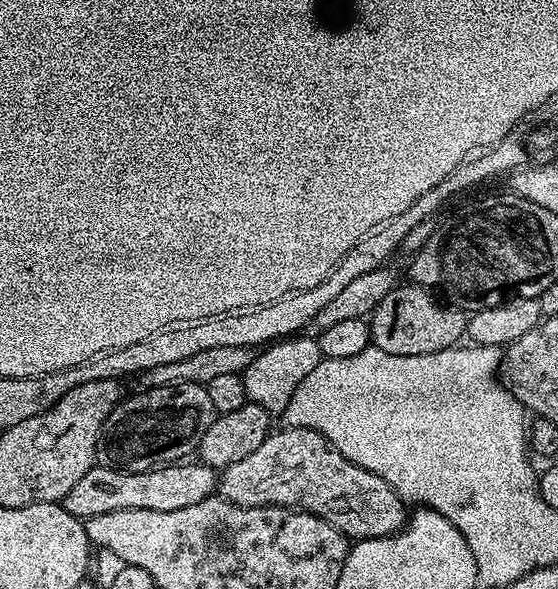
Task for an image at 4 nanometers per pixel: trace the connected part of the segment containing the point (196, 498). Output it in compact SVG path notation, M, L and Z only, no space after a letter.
M194 460L181 464L166 464L149 470L113 470L105 464L95 464L72 492L63 496L60 505L72 516L80 519L100 516L103 512L125 510L151 510L152 512L176 512L176 508L188 508L188 504L200 504L216 490L216 471Z

